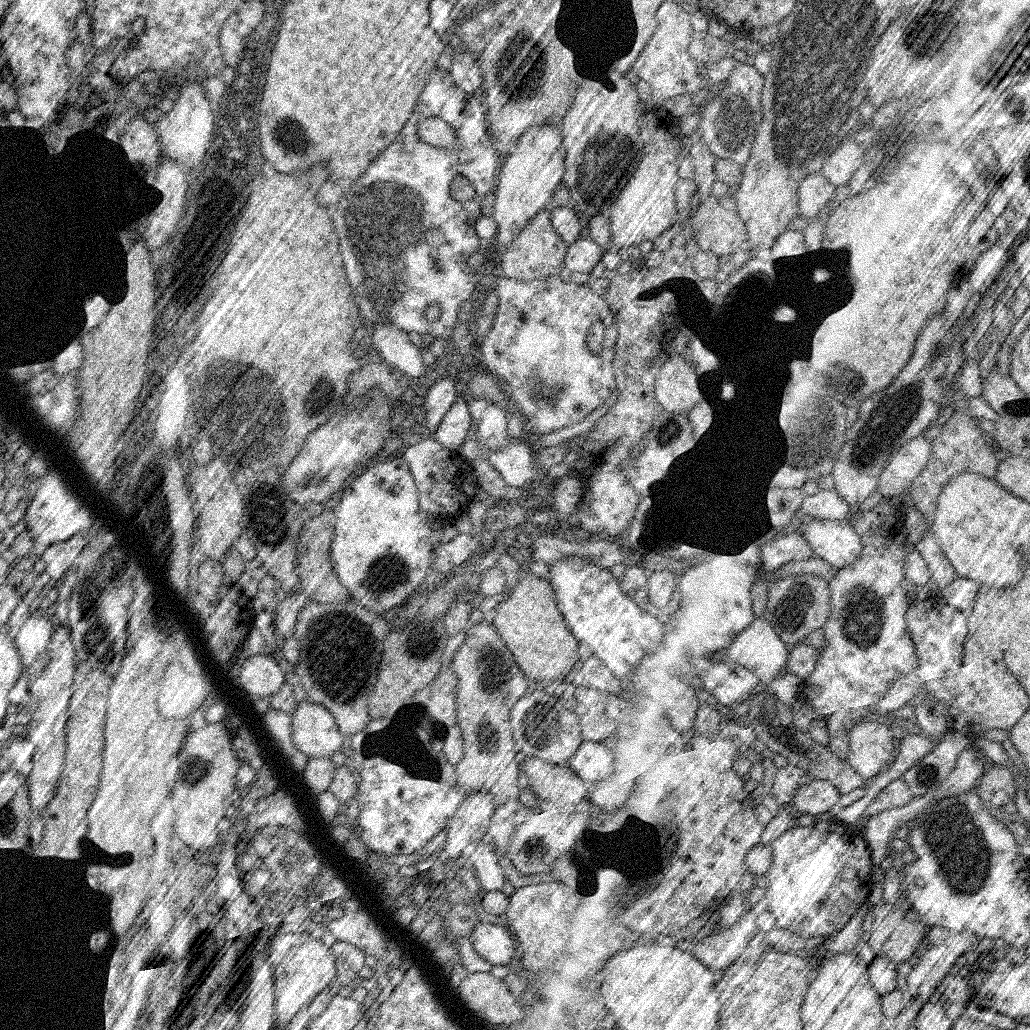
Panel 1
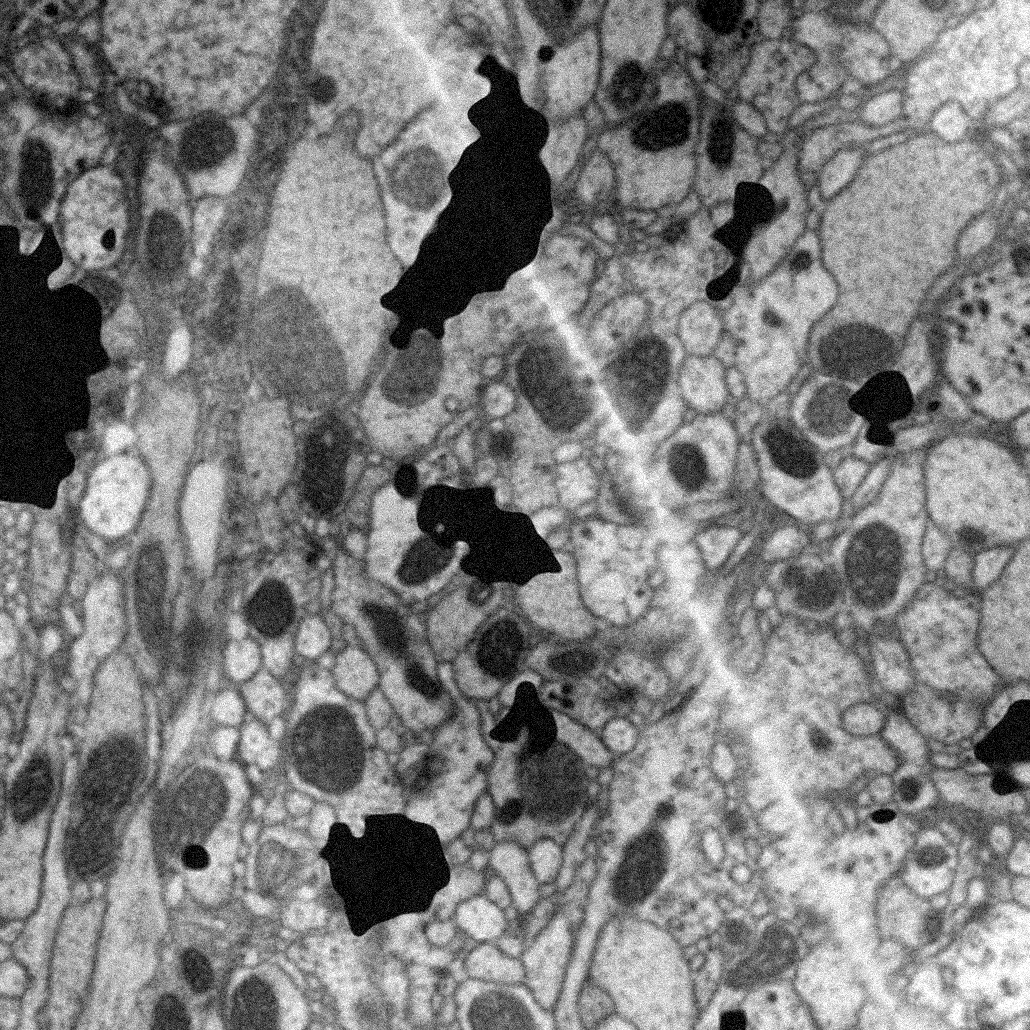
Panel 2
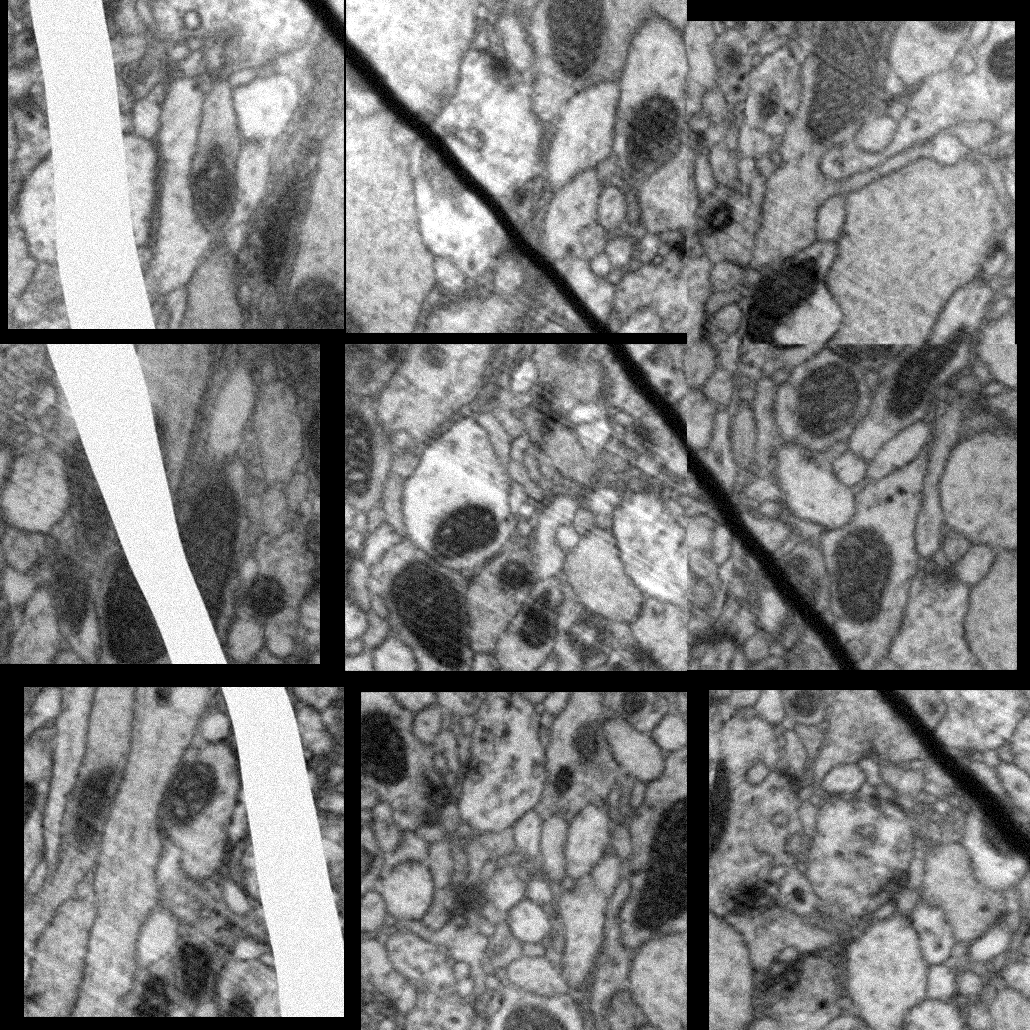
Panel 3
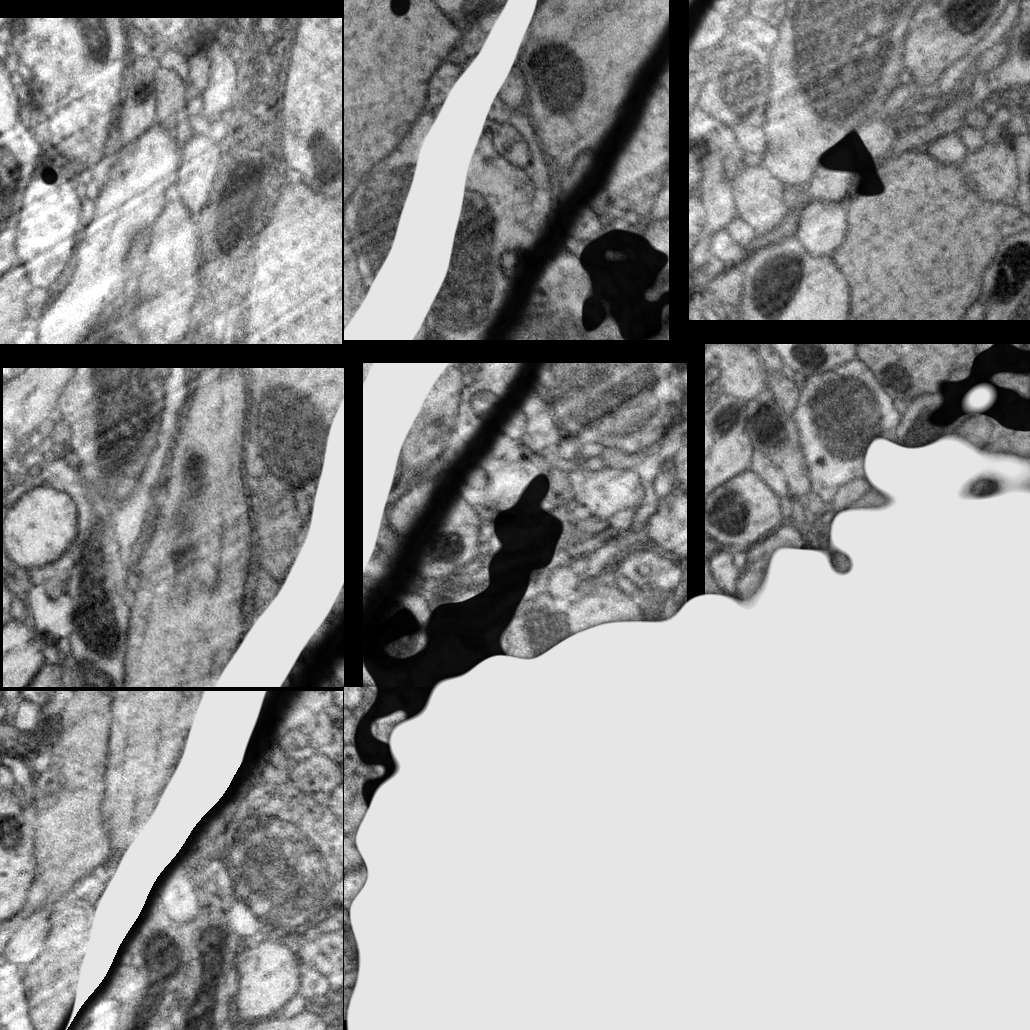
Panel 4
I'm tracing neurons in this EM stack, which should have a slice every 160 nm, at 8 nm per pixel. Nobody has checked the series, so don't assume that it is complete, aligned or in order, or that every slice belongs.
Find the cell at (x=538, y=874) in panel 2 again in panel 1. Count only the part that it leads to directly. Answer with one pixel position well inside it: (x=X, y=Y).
(x=558, y=817)

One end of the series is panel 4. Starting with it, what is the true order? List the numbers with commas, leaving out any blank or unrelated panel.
4, 1, 3, 2

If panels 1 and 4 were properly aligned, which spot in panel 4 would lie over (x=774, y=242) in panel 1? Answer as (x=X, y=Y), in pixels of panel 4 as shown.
(x=806, y=198)

